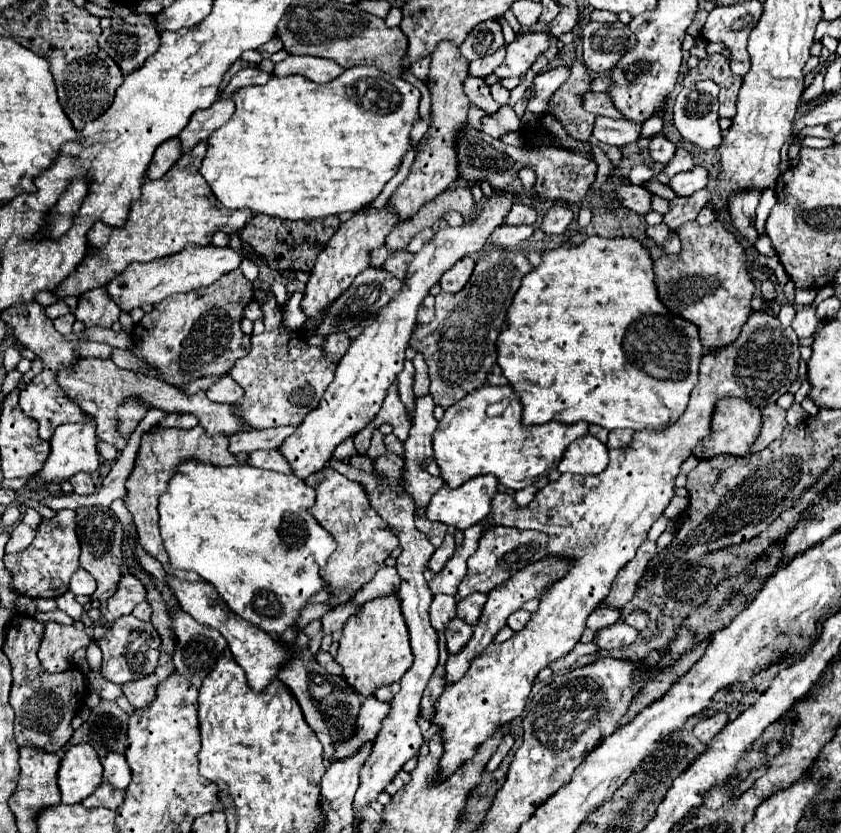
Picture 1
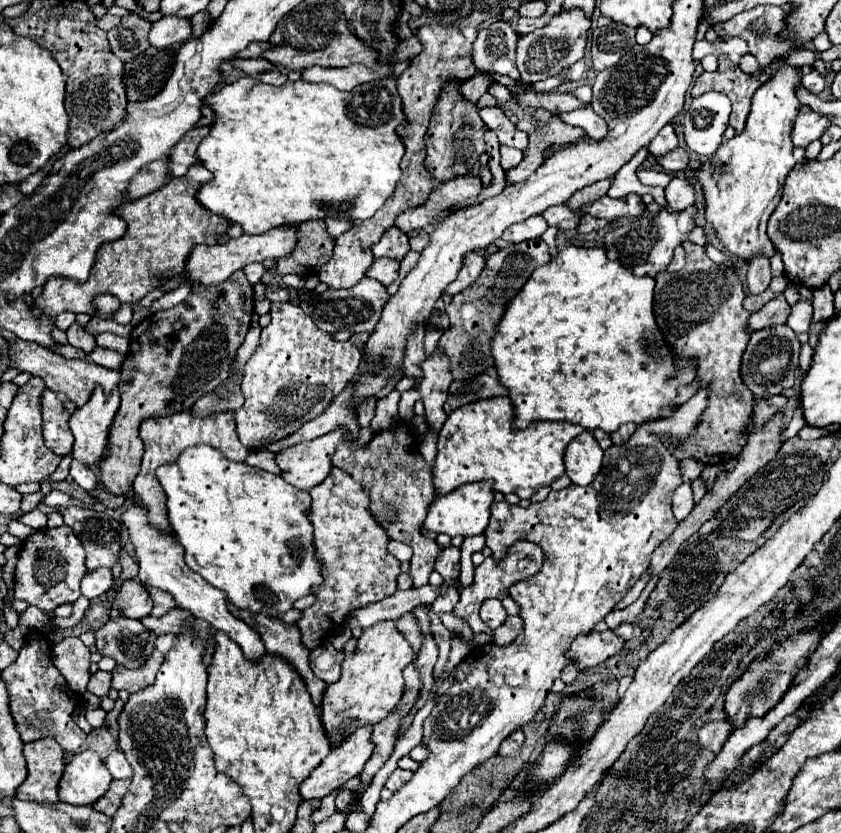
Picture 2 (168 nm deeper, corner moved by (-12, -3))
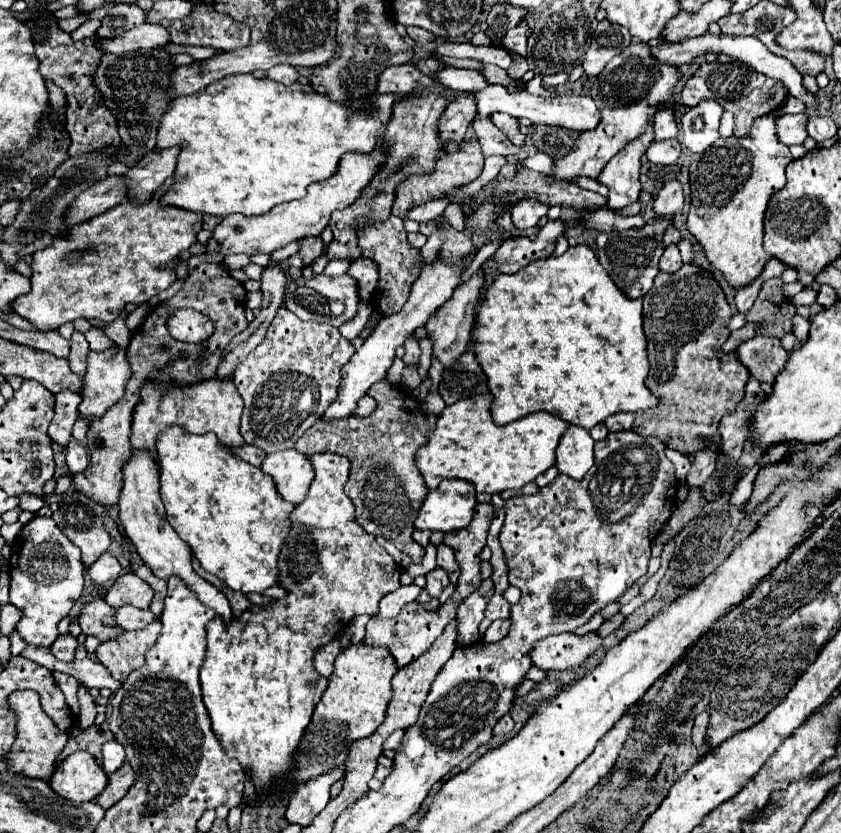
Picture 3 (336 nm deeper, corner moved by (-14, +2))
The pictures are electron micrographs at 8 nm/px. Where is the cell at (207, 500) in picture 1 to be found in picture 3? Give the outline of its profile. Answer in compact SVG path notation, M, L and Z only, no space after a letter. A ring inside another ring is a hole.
M169 427L157 437L157 465L161 485L159 493L165 505L167 521L191 547L205 571L217 575L233 591L241 591L245 595L263 593L279 583L277 555L289 533L289 513L295 509L295 505L283 501L275 493L275 483L271 477L267 477L259 467L235 457L231 449L221 445L213 433L191 435L179 427Z

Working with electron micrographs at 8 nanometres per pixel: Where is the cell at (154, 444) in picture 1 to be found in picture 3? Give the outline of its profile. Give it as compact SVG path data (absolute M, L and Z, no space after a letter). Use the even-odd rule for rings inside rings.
M213 377L213 379L199 381L189 387L173 387L173 385L163 385L157 381L145 381L141 387L139 407L135 409L133 421L131 421L131 445L135 449L147 449L155 457L157 435L165 431L167 427L179 425L195 435L211 431L217 435L217 439L223 445L237 447L237 445L243 445L243 439L239 435L241 411L243 411L243 399L239 391L235 389L233 379Z

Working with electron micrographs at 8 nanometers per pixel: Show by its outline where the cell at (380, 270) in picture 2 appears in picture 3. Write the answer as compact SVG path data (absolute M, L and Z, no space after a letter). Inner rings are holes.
M357 259L347 269L347 275L355 277L355 281L359 285L359 299L371 301L373 291L377 287L377 267L375 267L375 263L369 261L369 259Z

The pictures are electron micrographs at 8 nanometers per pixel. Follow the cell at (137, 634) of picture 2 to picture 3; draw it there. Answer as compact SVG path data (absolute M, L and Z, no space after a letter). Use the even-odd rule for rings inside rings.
M93 599L91 603L85 603L79 611L79 625L85 635L95 635L99 641L113 639L121 633L121 629L115 627L115 609L109 607L103 599Z

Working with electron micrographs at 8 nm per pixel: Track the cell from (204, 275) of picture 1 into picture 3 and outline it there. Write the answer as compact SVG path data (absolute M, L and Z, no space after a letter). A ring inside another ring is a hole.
M381 141L375 145L371 153L343 155L343 161L339 161L339 173L335 173L335 177L329 177L327 181L309 185L307 195L303 199L281 203L273 207L269 213L257 215L257 217L245 217L239 213L223 217L223 221L215 227L215 233L213 233L217 241L211 239L207 243L207 253L223 253L223 255L265 253L265 255L271 255L273 251L285 247L291 241L299 241L309 235L321 235L323 229L329 225L331 213L335 209L345 209L347 205L351 205L351 201L355 201L355 197L359 197L359 193L363 191L363 185L367 185L367 181L375 177L375 169L379 169L383 161L387 161L387 143Z

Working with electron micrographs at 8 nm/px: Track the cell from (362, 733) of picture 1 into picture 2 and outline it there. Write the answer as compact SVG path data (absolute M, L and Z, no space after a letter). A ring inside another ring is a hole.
M365 726L365 730L357 730L353 738L347 738L339 746L333 746L325 760L313 770L313 774L301 784L301 796L309 798L325 798L331 790L339 788L349 778L355 778L365 768L365 762L373 754L371 742L373 726Z

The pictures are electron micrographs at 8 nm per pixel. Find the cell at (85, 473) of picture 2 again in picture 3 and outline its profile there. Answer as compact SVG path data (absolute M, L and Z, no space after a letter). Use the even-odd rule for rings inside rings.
M71 437L71 441L67 443L67 467L69 467L69 471L79 473L79 471L87 469L87 465L89 465L87 449L75 437Z

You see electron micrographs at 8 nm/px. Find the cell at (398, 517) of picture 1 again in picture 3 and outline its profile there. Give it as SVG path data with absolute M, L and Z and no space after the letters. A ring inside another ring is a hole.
M387 379L375 383L369 397L377 401L377 409L369 417L345 417L343 421L319 419L297 443L295 449L313 455L333 451L347 455L351 461L347 497L355 505L355 521L371 535L381 535L397 549L407 553L413 563L421 563L425 549L411 539L413 521L427 495L427 485L415 467L415 451L427 443L427 433L435 429L437 415L425 413L417 401L403 389L391 385Z

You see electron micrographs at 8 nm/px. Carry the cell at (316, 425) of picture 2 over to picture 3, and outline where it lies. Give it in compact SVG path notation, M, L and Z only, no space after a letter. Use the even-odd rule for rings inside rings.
M443 259L435 261L435 265L427 265L427 269L421 269L415 285L411 287L411 297L407 299L407 305L403 305L403 309L395 315L389 317L381 317L379 325L375 327L375 331L363 341L363 345L353 353L351 361L347 361L347 365L343 365L341 369L341 387L339 387L339 397L337 401L325 411L323 419L331 421L331 419L343 419L353 415L357 401L369 391L369 387L377 381L381 381L395 357L395 347L403 345L403 341L407 339L407 335L411 335L417 327L423 327L429 319L431 313L435 313L435 309L439 309L455 291L455 287L461 283L461 273L459 269L455 269L453 265L447 265Z

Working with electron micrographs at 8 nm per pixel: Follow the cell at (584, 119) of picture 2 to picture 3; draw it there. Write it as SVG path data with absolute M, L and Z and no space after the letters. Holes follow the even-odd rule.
M487 85L485 89L473 91L473 99L477 103L477 113L481 117L491 117L493 113L507 113L515 119L529 119L535 125L555 125L573 131L589 131L595 129L599 123L599 109L591 97L581 95L559 95L559 97L541 97L529 95L525 91L509 91L501 85Z

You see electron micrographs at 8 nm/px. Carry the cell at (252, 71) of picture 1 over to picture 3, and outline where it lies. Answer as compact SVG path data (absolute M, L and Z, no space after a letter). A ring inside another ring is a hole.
M275 65L273 69L267 71L267 77L273 79L273 81L277 81L277 83L291 85L291 83L295 83L295 81L299 79L299 73L297 73L297 69L291 67L291 65Z

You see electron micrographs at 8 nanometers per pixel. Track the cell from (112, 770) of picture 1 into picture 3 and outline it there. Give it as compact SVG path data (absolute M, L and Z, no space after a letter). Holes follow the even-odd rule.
M113 739L113 741L107 741L101 747L101 751L103 751L103 771L107 775L115 773L123 765L123 761L125 761L125 749L123 749L123 745Z

